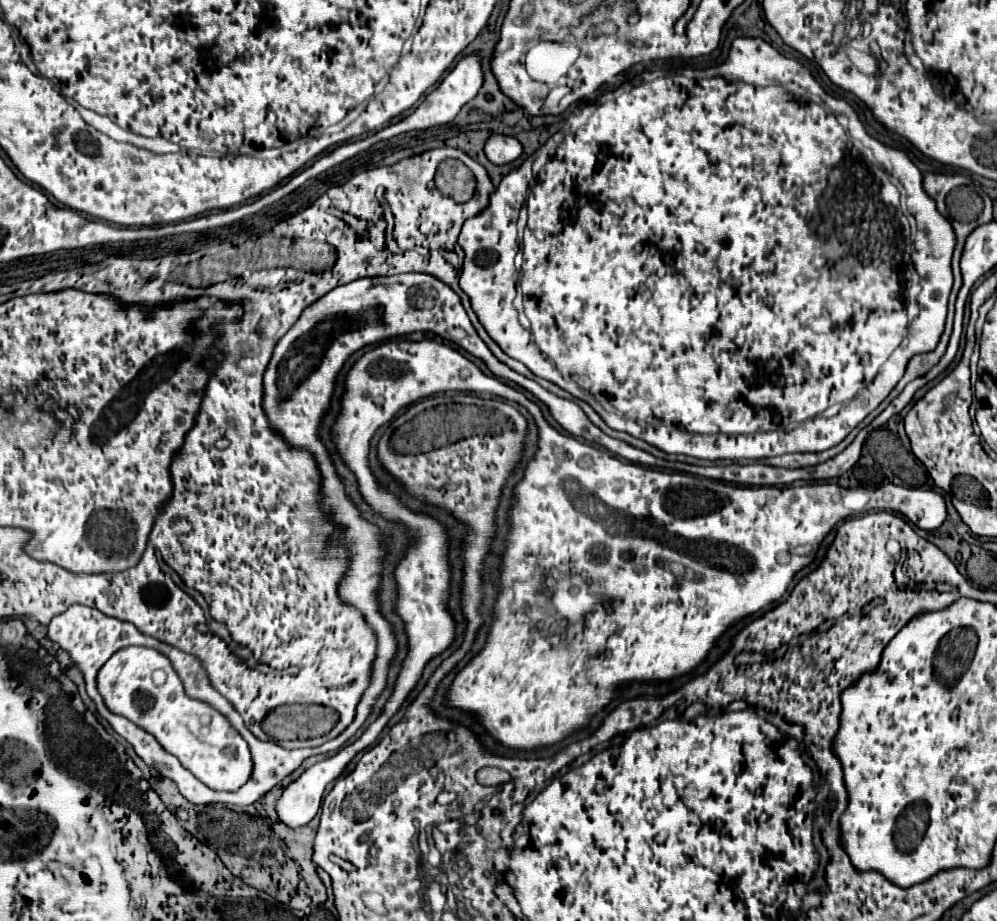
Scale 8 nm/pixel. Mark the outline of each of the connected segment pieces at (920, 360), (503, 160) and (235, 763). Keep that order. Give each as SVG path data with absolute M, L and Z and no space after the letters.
M949 328L943 332L943 336L941 336L941 340L939 340L939 344L937 344L937 348L935 348L935 350L925 352L925 354L915 354L915 356L909 360L907 370L905 370L903 378L913 380L913 378L917 378L919 374L929 372L929 370L939 362L941 354L943 354L943 352L945 352L945 348L947 348L947 342L949 342Z
M491 134L485 142L485 156L493 164L507 164L521 156L523 148L517 138L503 136L503 134Z
M121 648L115 652L97 676L99 694L113 714L125 716L139 728L145 728L157 742L213 790L239 790L251 775L251 754L247 742L237 730L209 704L185 694L183 684L167 656L153 648Z

